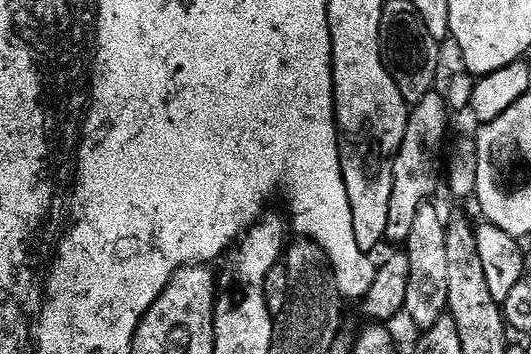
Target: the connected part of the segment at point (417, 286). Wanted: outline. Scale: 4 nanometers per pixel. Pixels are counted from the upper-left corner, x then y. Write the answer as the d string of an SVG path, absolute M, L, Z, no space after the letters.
M429 202L420 207L404 245L410 271L403 313L409 316L420 330L434 326L434 322L438 322L438 318L445 315L448 306L445 248L447 225L434 205L435 203Z

